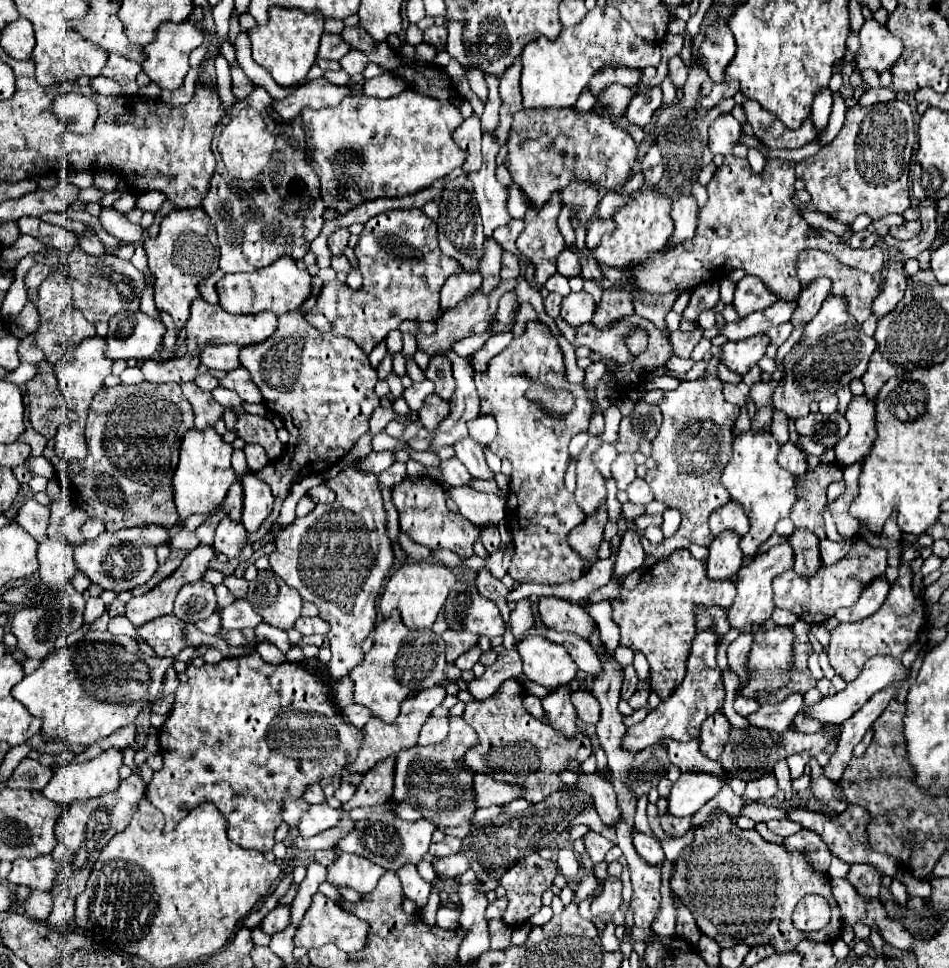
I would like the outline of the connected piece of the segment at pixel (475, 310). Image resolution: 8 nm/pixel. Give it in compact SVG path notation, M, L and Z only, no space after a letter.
M518 279L502 281L500 287L496 287L490 295L482 295L480 289L478 289L470 299L464 299L462 303L458 303L458 307L454 307L454 311L444 311L442 317L436 321L436 331L434 331L432 335L418 333L418 335L416 335L418 347L420 347L422 351L426 351L428 355L434 355L436 351L446 351L446 349L450 349L456 341L464 339L464 337L468 337L468 335L478 335L478 333L482 333L482 331L488 327L490 319L494 317L494 311L498 311L498 299L500 299L506 291L514 289L516 285L518 285Z

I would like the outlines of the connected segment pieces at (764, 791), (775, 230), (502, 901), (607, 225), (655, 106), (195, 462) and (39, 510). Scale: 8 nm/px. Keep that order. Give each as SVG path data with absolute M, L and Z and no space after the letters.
M760 775L758 779L748 781L744 797L746 797L748 801L764 801L764 799L774 797L776 791L778 791L778 787L776 787L774 775Z
M726 155L722 167L716 169L712 181L706 185L706 189L708 189L708 203L698 211L698 231L696 231L694 239L690 243L682 243L682 247L664 247L662 251L658 251L658 255L654 255L654 259L650 259L650 263L642 263L642 267L634 267L634 271L626 271L628 281L624 285L616 283L616 285L604 289L602 299L596 305L592 323L596 327L604 329L604 327L610 327L612 321L634 313L634 305L632 303L636 299L636 291L640 291L640 293L656 293L656 295L686 293L686 291L692 291L700 283L722 281L734 269L744 269L748 275L760 277L766 283L766 287L778 299L784 299L784 301L790 299L792 301L794 297L800 295L800 289L802 289L800 281L798 281L798 275L796 275L798 253L800 251L808 251L808 249L830 251L842 263L846 263L850 267L856 267L860 271L866 271L866 273L882 271L882 267L884 267L884 253L882 253L882 249L878 251L876 245L870 247L870 249L852 249L850 245L832 245L820 235L820 231L812 229L806 223L806 219L802 217L800 209L792 201L794 191L796 191L794 189L794 181L796 181L794 161L768 159L764 171L762 173L754 173L750 169L748 159L738 159L734 155Z
M496 897L496 899L490 903L486 917L488 917L488 919L502 917L502 909L506 909L506 897Z
M592 221L588 225L588 235L586 235L586 247L592 251L594 247L598 247L600 239L604 233L612 233L614 231L614 221Z
M654 87L648 93L640 93L632 99L626 111L626 119L630 119L630 123L644 129L650 123L652 115L660 109L660 105L662 105L662 91L660 87Z
M194 427L186 431L180 447L180 461L174 471L174 495L180 521L194 513L210 513L214 507L222 505L222 499L226 499L230 483L234 483L236 479L236 473L230 463L232 451L232 443L226 443L222 435L214 431L214 427L204 427L202 431Z
M28 499L16 515L18 523L40 543L46 537L46 529L50 523L50 507L40 505L36 499Z

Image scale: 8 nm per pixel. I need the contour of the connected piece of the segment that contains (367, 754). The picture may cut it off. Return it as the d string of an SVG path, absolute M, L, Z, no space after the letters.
M434 685L434 687L428 687L428 689L416 691L416 695L408 695L406 703L402 703L400 715L398 715L398 719L394 723L382 723L382 719L372 717L364 725L364 743L360 747L360 753L346 769L356 771L356 773L366 773L370 767L374 767L374 763L378 763L378 761L382 761L382 759L386 759L390 755L396 755L402 749L414 747L424 721L430 717L432 709L444 701L444 697L446 697L446 691L442 691L442 685Z

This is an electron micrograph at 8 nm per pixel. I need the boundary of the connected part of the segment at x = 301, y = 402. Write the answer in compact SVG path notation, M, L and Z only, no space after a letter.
M300 309L280 315L278 331L274 331L274 335L266 339L266 343L258 343L258 347L242 347L240 363L252 373L254 383L262 391L264 405L282 417L284 427L290 433L290 441L286 443L282 459L268 463L264 469L258 471L258 475L266 483L270 483L272 493L276 497L284 499L290 493L292 483L296 483L298 479L312 473L328 471L368 431L368 419L372 411L378 407L378 395L374 393L374 385L378 381L376 369L372 369L368 355L348 337L322 337L318 329L310 327L310 321Z

